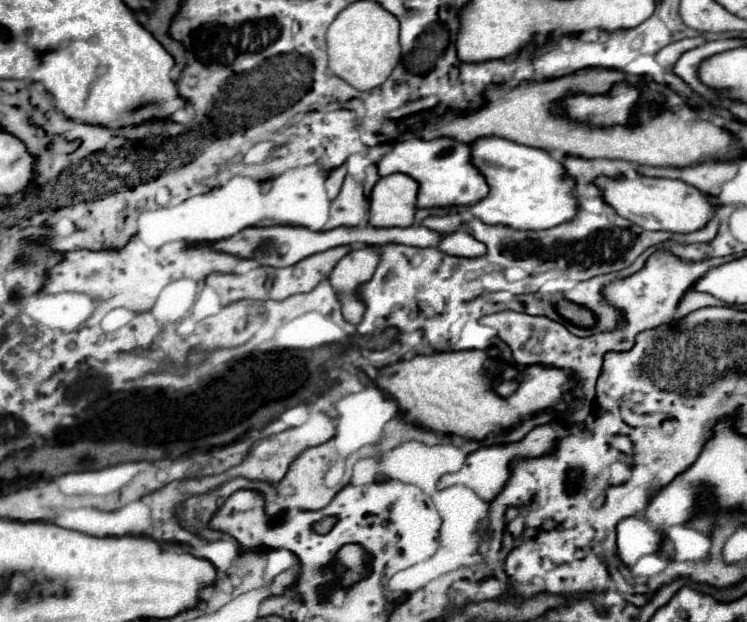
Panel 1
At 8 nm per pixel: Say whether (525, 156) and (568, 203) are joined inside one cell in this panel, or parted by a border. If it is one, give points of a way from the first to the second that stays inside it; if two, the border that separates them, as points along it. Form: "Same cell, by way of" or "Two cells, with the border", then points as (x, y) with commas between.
Same cell, by way of (544, 165), (554, 202)

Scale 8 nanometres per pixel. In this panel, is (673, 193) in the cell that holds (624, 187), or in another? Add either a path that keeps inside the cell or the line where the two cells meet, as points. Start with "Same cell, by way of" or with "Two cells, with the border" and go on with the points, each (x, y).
Same cell, by way of (649, 194)

